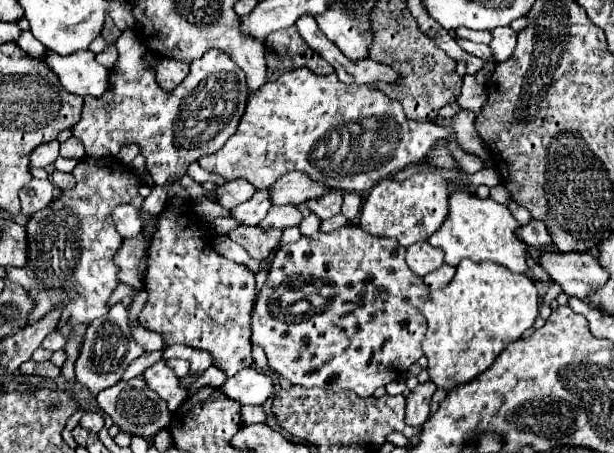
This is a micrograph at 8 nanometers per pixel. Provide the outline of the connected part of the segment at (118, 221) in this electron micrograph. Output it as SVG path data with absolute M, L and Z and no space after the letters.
M119 205L113 211L113 221L123 239L137 235L143 229L143 223L139 223L139 211L133 205Z

